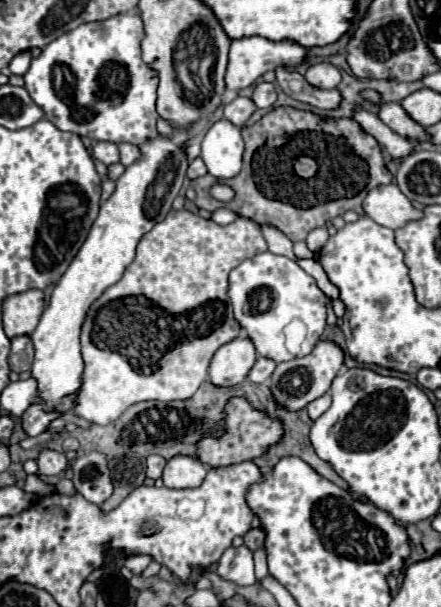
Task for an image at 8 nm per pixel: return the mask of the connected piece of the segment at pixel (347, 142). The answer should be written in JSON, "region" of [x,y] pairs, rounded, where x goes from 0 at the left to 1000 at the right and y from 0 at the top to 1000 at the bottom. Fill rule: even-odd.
{"region":[[[628,176],[592,199],[546,213],[556,232],[551,282],[542,292],[510,298],[533,315],[524,334],[501,334],[478,325],[474,311],[492,301],[478,288],[460,288],[433,298],[447,315],[442,338],[451,344],[488,348],[497,341],[524,341],[546,357],[565,357],[578,367],[605,367],[633,374],[660,397],[687,397],[701,381],[732,374],[764,354],[787,348],[823,351],[819,331],[850,305],[887,298],[887,285],[873,275],[864,242],[846,222],[828,219],[800,196],[732,196],[701,183],[664,176]],[[701,255],[723,269],[723,282],[705,295],[683,295],[664,282],[664,262]]]}

